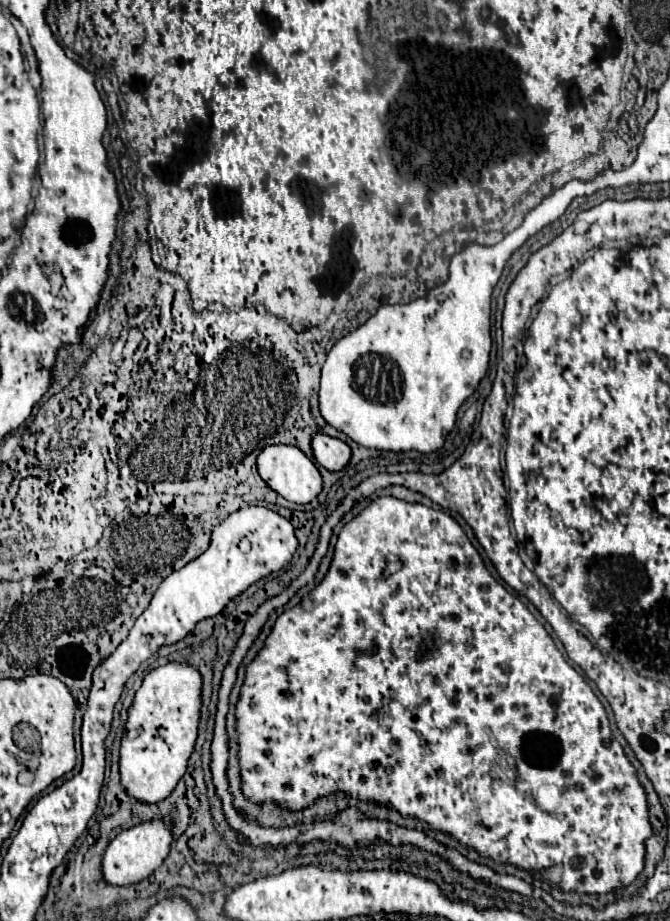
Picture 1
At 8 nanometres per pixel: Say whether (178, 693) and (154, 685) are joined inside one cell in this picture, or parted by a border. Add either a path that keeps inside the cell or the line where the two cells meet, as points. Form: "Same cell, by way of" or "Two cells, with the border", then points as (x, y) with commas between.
Same cell, by way of (169, 684)

